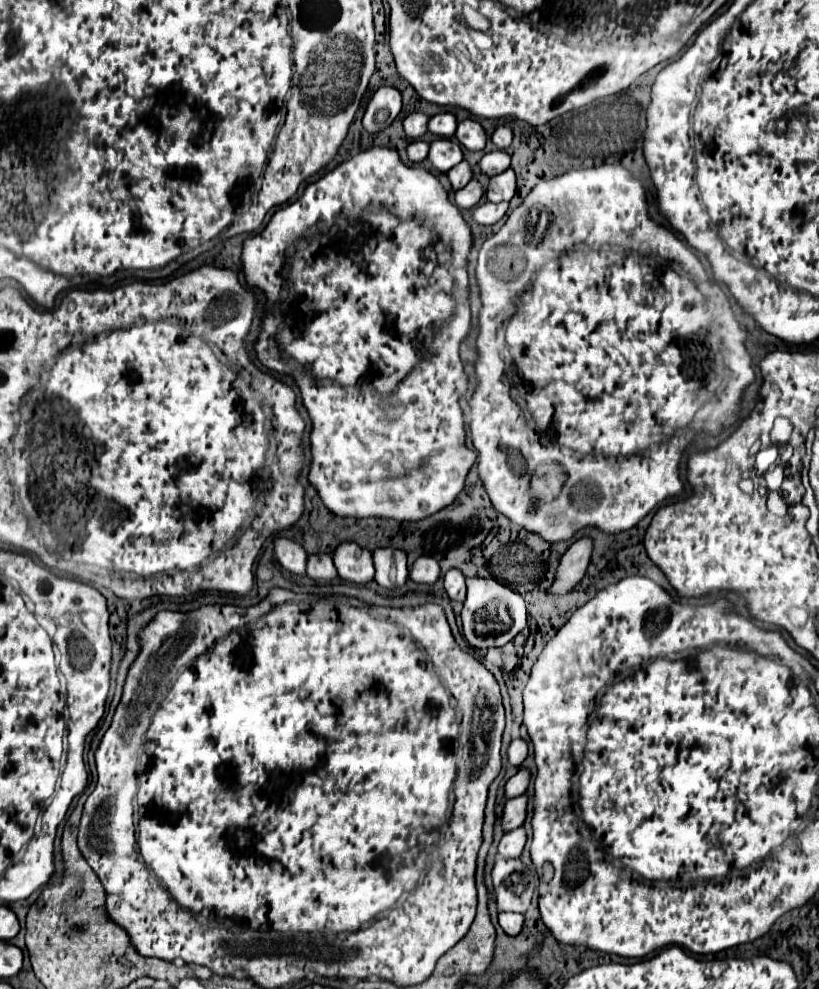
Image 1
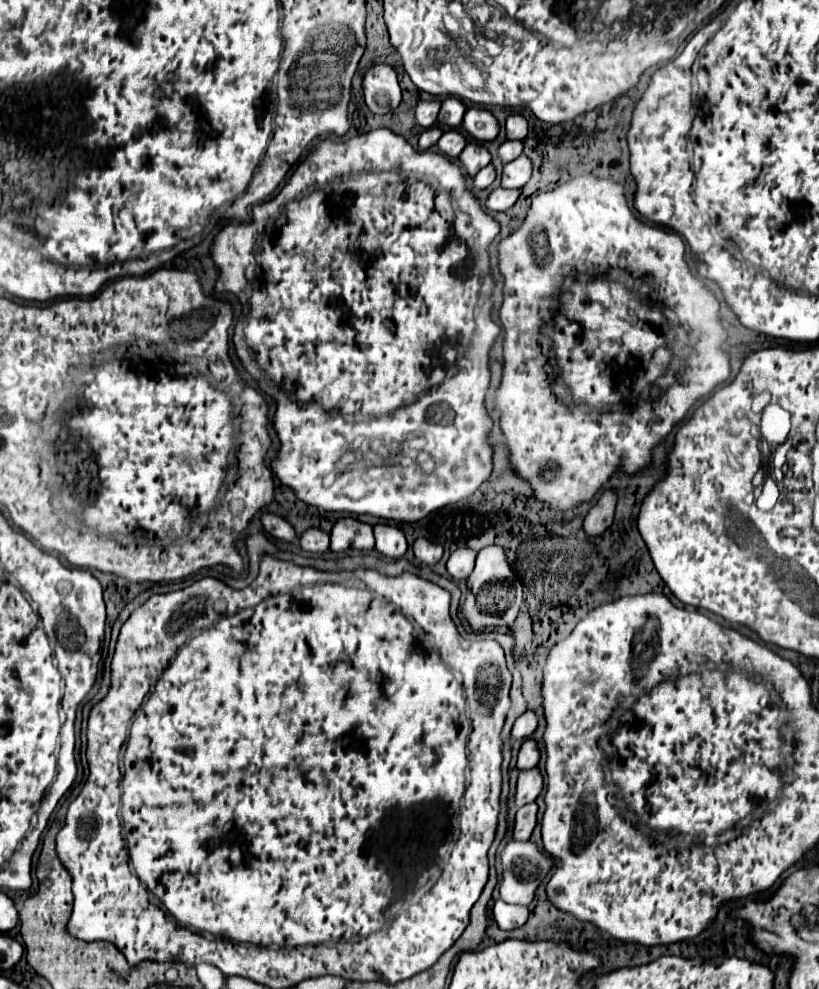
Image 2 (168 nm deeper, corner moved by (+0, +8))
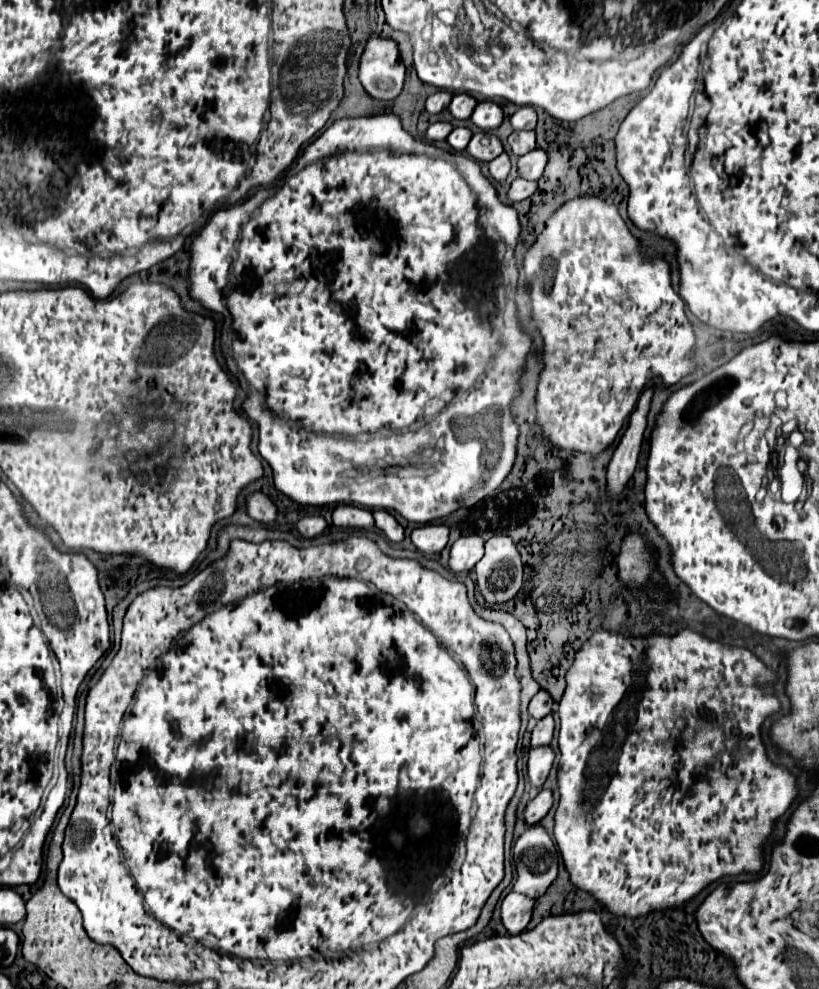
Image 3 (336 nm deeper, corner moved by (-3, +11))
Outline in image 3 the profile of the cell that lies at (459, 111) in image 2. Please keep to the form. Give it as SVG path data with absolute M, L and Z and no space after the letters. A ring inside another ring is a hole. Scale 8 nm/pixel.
M454 94L448 110L456 120L468 120L474 106L478 104L478 100L474 96L466 96L466 94Z

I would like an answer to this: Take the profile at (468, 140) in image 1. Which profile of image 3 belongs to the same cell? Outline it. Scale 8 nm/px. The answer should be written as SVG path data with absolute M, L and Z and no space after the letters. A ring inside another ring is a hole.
M484 100L478 102L478 106L474 108L470 120L480 128L480 130L496 130L502 124L502 110L496 102Z

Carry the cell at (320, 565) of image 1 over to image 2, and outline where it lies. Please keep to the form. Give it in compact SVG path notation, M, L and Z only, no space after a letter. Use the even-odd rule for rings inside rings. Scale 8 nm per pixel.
M307 529L301 537L299 537L299 545L303 551L311 551L311 553L323 553L329 549L329 535L321 529Z

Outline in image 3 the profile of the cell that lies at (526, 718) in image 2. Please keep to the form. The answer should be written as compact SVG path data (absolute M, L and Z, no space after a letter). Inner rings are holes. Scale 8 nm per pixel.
M538 692L534 696L534 700L530 700L528 704L528 714L534 718L534 720L542 720L546 714L550 714L550 708L552 708L552 700L550 696L546 696L546 692Z

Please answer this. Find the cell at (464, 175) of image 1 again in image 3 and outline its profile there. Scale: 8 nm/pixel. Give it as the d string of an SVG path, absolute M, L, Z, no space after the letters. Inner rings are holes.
M476 132L476 134L472 136L468 148L466 148L466 152L468 152L472 158L480 160L480 162L490 162L490 160L494 160L496 156L502 154L502 150L504 150L504 148L502 148L500 140L498 140L492 132Z

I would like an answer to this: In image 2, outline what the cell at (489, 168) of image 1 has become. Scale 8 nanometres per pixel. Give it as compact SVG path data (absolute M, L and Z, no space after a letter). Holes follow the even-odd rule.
M507 139L507 141L499 147L499 155L501 155L503 163L509 163L509 161L517 159L521 153L523 153L523 141L519 141L519 139L513 139L513 141Z

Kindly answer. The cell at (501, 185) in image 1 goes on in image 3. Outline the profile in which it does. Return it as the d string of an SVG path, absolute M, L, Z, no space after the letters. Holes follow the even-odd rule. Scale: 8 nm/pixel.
M536 148L524 156L518 158L518 176L526 180L538 180L546 168L546 152Z

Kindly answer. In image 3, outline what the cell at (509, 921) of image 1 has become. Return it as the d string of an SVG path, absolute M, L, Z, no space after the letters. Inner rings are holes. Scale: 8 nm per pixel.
M518 892L506 894L506 898L502 900L502 924L504 924L504 928L510 934L520 934L532 918L532 908L534 908L534 900L530 900L528 896L520 896Z

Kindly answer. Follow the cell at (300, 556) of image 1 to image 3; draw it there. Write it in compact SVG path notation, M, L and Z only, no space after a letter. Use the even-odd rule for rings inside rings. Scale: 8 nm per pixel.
M262 492L252 494L252 496L248 498L246 508L248 508L250 518L254 518L254 520L258 520L258 522L264 522L264 524L272 524L272 522L276 520L276 516L278 516L278 510L276 510L276 506L272 504L272 500L270 500L268 496L264 496Z

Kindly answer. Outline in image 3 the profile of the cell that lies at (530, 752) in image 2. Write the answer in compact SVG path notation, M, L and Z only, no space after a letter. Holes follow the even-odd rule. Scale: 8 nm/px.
M548 714L546 718L542 718L542 720L534 726L530 746L532 746L532 748L538 748L538 746L550 744L550 742L552 742L552 732L554 732L554 720L552 720L552 716Z

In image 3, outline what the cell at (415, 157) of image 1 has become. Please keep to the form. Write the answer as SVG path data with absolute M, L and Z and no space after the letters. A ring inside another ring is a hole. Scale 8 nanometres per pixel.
M436 122L436 124L430 124L428 130L426 130L426 138L430 142L438 142L438 140L446 140L446 136L452 132L452 124L448 122Z

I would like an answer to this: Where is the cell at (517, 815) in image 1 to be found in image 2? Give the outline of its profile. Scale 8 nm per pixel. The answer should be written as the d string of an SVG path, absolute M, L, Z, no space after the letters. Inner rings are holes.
M539 767L527 769L519 773L519 781L517 781L517 795L515 795L515 805L523 807L531 801L537 799L537 795L543 789L543 775L539 771Z

